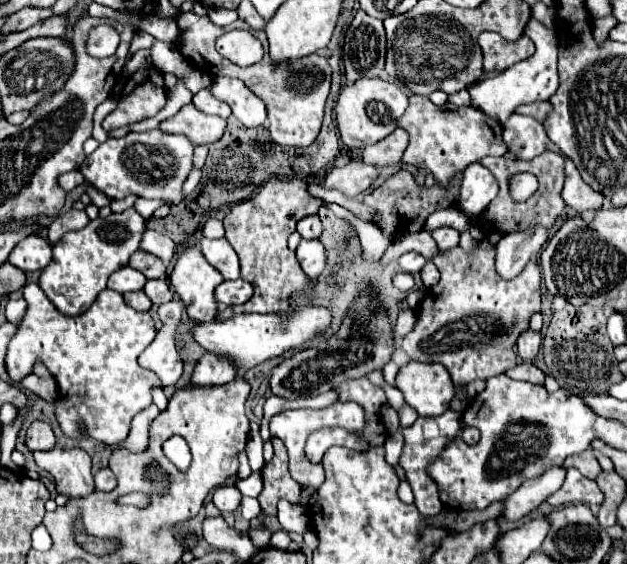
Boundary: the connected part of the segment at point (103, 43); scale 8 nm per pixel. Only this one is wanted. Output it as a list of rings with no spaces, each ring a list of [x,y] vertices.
[[[98,25],[90,29],[86,39],[86,51],[96,58],[105,58],[113,55],[118,49],[118,33],[110,25]]]

